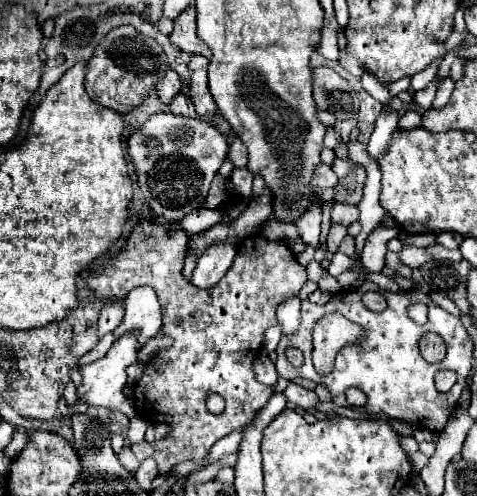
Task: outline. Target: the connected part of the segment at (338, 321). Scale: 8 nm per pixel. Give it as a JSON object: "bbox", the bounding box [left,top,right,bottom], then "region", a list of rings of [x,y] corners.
{"bbox":[313,314,363,374],"region":[[[325,314],[313,326],[313,364],[319,374],[329,374],[337,352],[349,342],[357,342],[363,328],[341,314]]]}

